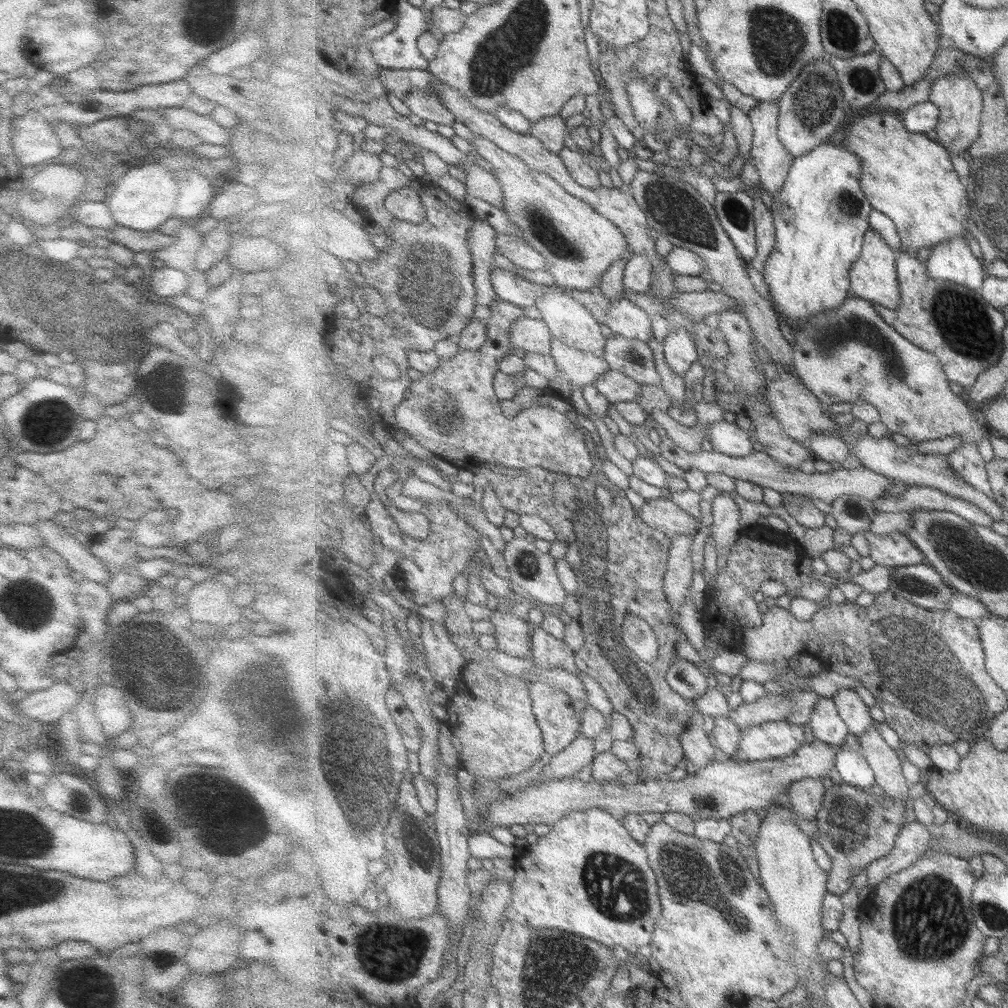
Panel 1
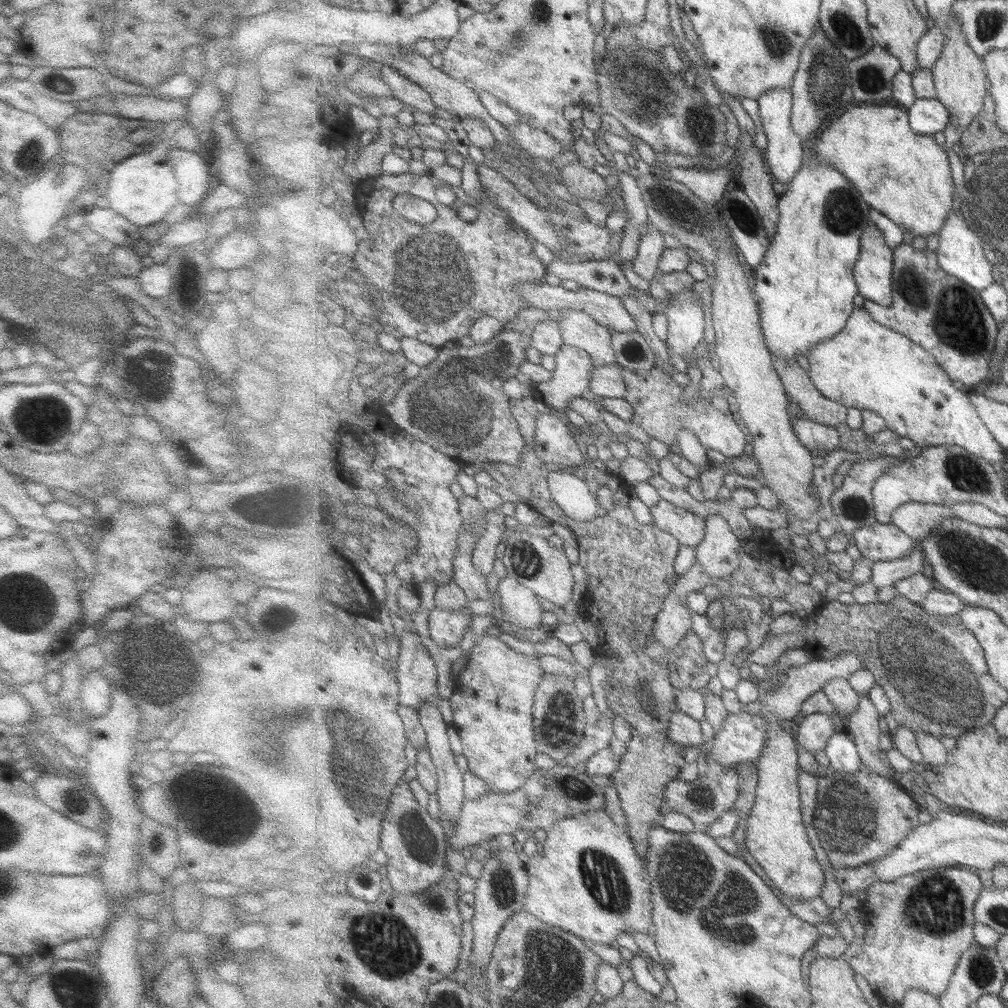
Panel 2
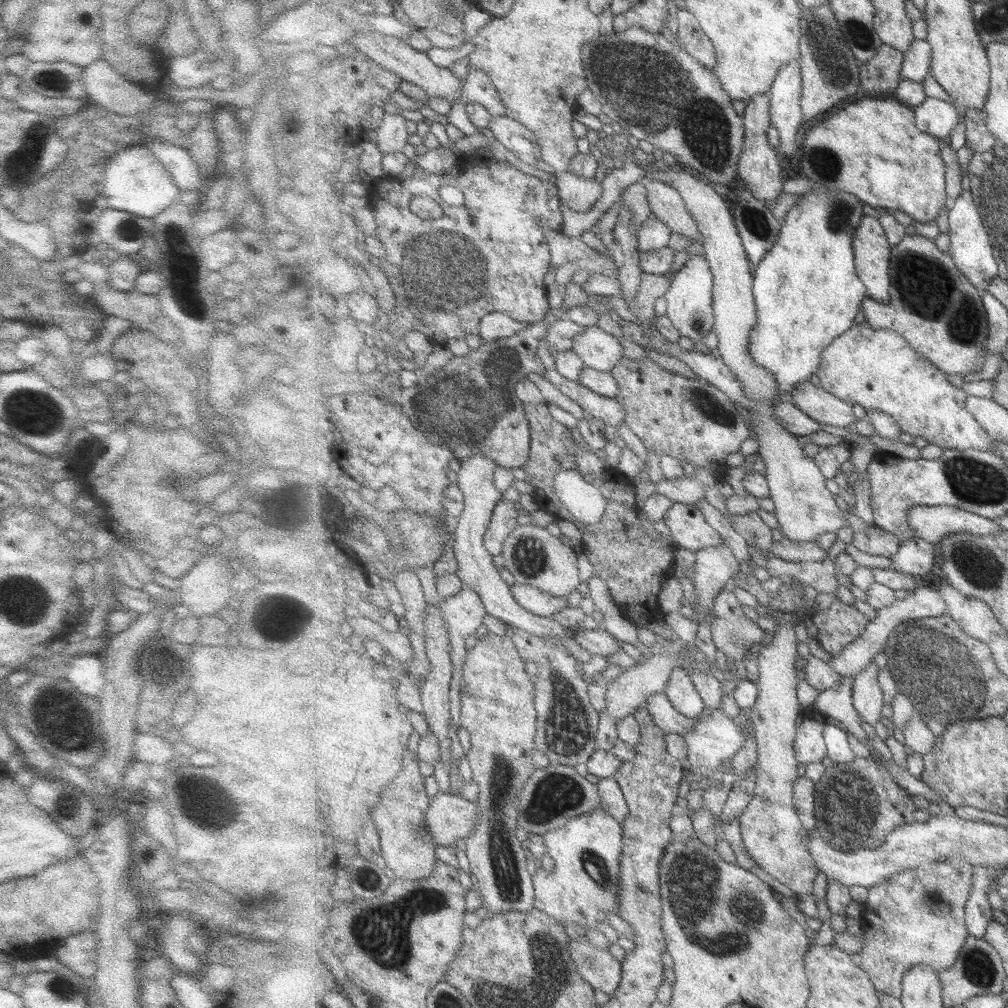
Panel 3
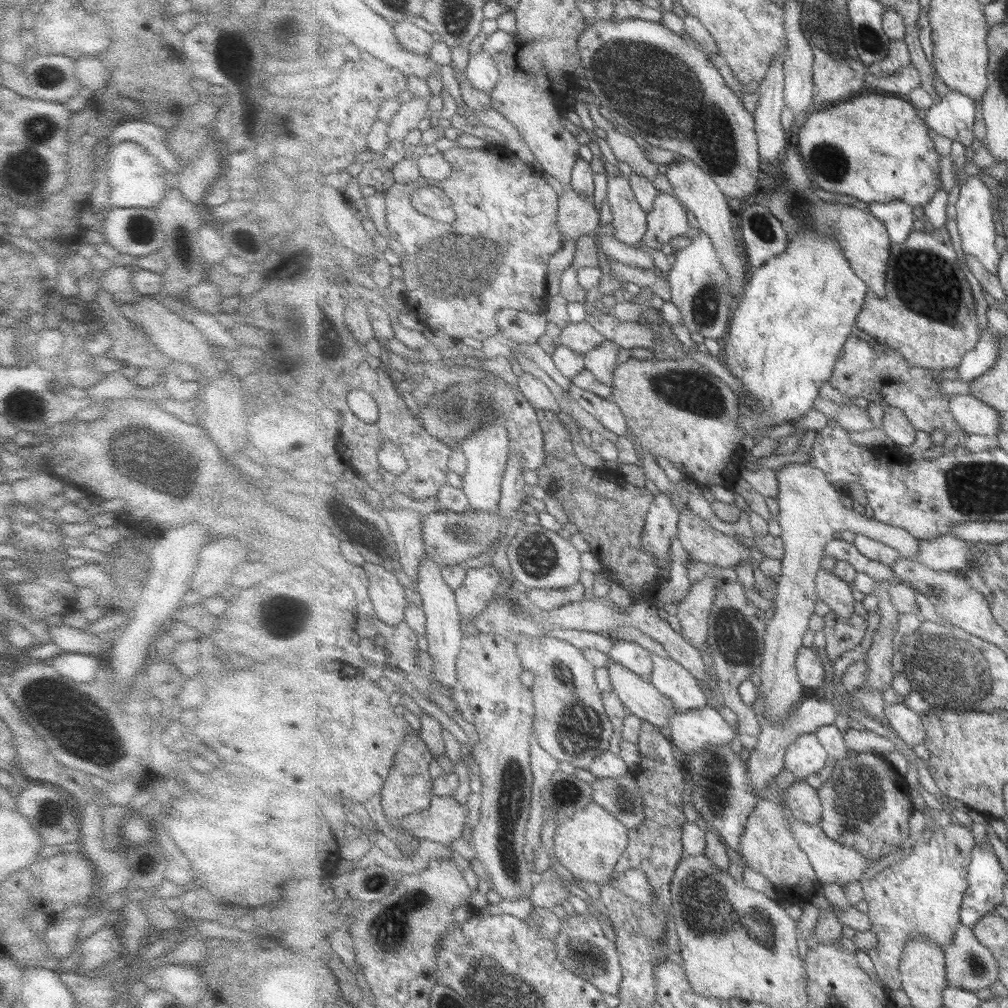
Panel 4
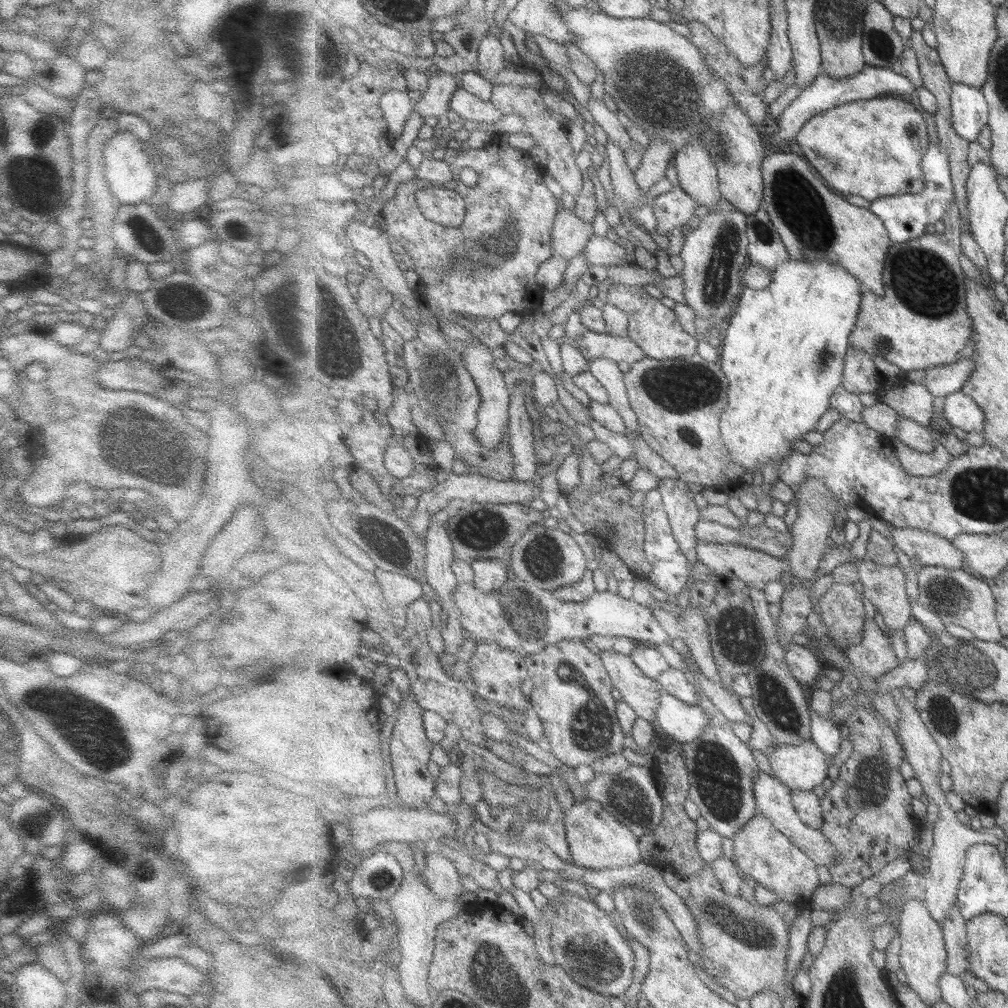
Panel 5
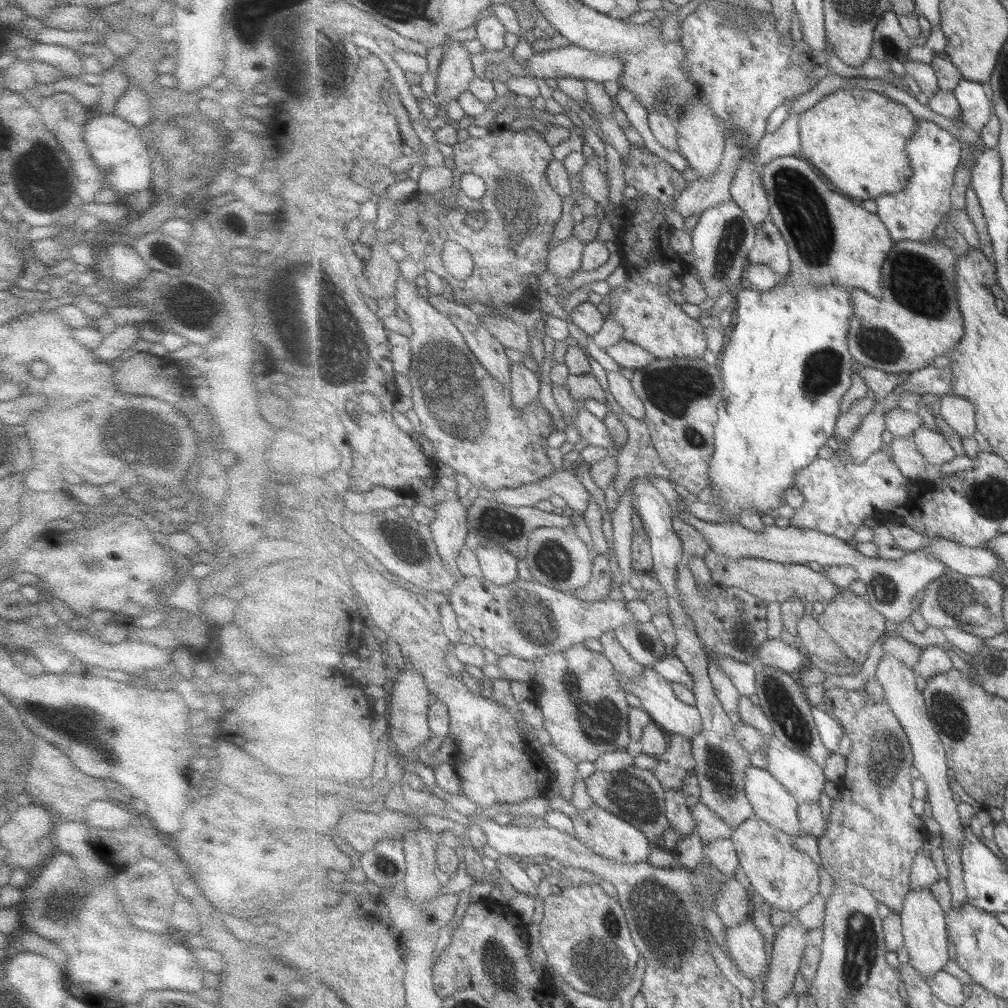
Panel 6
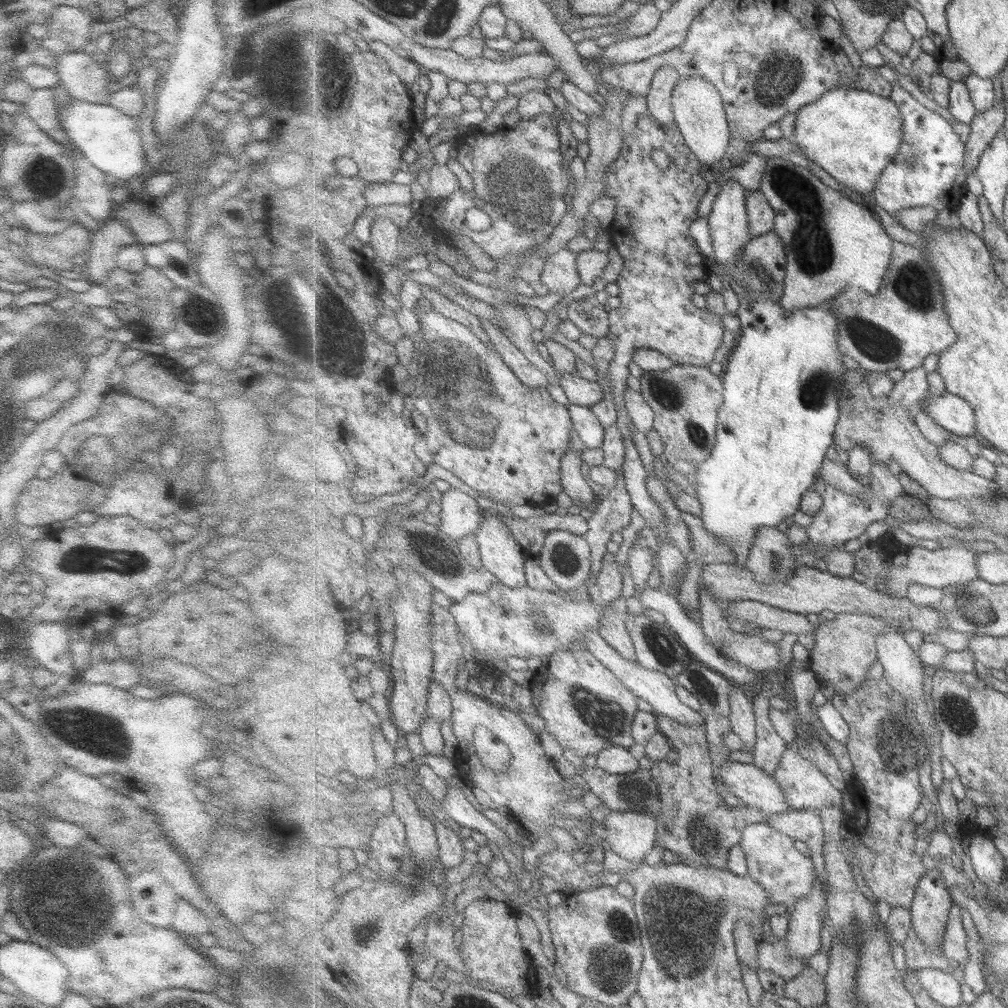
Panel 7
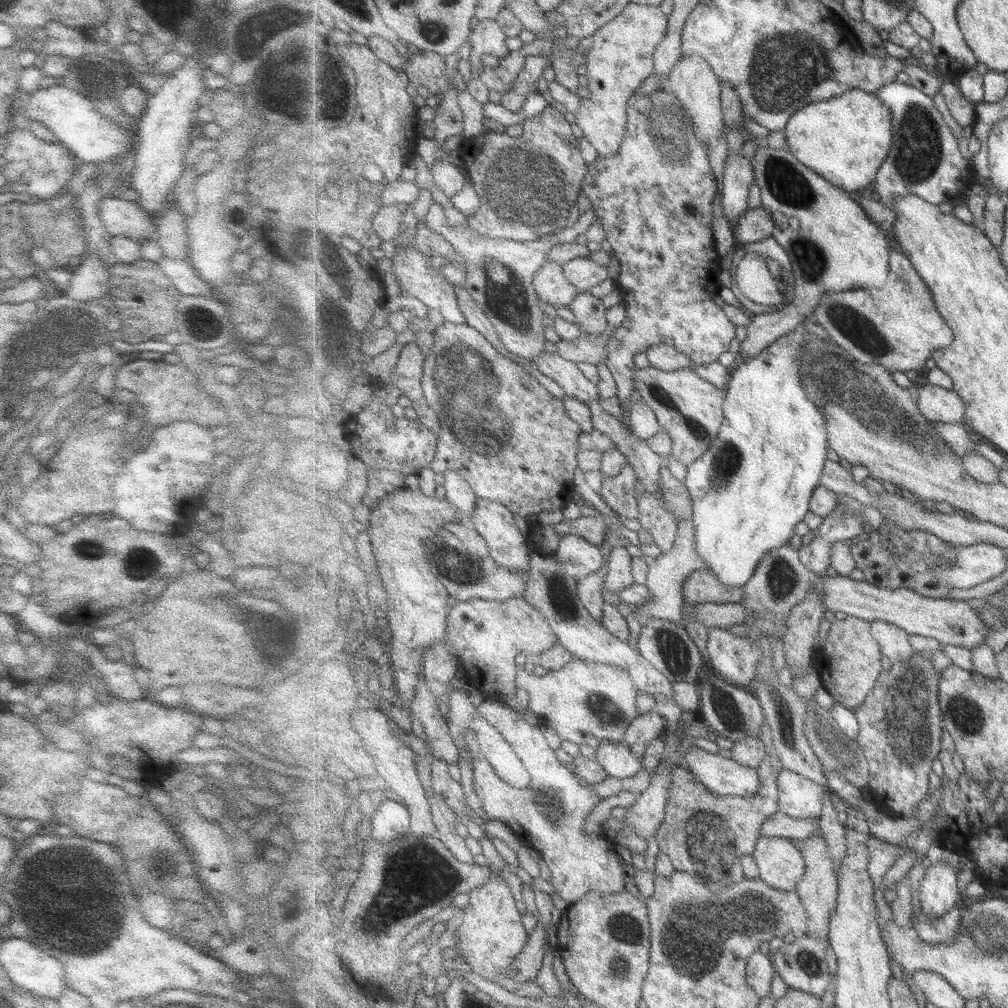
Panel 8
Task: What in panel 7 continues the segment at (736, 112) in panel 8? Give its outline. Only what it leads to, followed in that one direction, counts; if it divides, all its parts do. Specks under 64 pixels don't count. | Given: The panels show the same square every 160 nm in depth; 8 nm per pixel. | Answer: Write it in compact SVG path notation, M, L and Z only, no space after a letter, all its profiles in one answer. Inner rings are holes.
M763 138L754 140L750 144L750 149L752 152L756 152L766 158L784 158L790 160L793 164L798 164L803 168L808 168L819 177L819 180L823 180L823 184L827 184L827 186L835 188L835 190L842 192L844 195L847 194L847 196L850 197L850 200L859 200L858 204L863 206L870 206L871 204L870 198L843 186L843 184L839 184L833 176L829 176L829 173L826 170L823 170L823 168L821 168L818 164L815 164L815 162L813 162L793 140L790 141L783 138L778 141L768 142L765 138Z

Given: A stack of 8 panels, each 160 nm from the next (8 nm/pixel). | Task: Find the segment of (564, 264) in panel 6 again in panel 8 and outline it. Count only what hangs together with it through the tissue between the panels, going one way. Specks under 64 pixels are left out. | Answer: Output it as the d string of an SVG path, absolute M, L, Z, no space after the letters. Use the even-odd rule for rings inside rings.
M548 260L534 276L538 298L555 309L570 306L580 293L565 276L564 265Z

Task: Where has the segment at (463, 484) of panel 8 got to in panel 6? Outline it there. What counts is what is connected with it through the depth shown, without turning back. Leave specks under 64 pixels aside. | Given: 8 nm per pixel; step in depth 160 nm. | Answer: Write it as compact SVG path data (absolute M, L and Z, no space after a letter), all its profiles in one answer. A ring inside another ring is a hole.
M447 499L435 507L436 518L429 525L441 560L454 575L461 575L458 558L465 548L470 526L468 509L459 499Z

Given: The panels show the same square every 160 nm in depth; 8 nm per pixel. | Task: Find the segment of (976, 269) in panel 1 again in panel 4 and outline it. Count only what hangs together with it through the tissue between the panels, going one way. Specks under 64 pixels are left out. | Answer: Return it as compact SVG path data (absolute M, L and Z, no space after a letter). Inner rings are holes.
M977 174L967 177L961 184L960 195L955 205L955 220L964 255L976 256L985 265L985 268L993 274L997 274L1001 263L1001 254L997 252L997 246L995 246L995 238L999 233L996 226L997 212L994 210L995 198L996 196L987 186L981 174Z

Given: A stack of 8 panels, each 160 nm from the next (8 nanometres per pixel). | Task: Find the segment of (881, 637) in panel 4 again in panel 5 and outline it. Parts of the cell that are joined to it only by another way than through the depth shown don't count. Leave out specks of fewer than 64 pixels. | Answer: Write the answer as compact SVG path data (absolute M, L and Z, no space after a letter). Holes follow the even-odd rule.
M867 557L851 563L857 566L860 576L859 581L865 588L865 597L884 618L884 624L886 625L885 636L892 640L892 632L904 629L911 618L914 617L909 596L907 596L907 588L905 588L905 582L907 582L905 570L900 565L881 566L881 564L875 564Z

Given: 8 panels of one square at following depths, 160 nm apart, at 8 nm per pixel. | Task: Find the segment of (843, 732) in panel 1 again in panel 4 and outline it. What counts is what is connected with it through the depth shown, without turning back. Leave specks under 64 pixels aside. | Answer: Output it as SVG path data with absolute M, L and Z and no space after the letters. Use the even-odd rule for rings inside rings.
M805 733L788 746L784 765L798 781L804 781L811 774L819 774L830 758L816 733Z

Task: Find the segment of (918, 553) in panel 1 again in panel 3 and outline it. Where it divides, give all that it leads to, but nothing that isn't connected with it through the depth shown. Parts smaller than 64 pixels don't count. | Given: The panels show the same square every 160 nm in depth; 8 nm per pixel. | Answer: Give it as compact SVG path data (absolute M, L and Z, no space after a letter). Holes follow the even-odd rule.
M869 527L865 532L854 532L852 544L859 551L871 556L885 556L892 558L902 546L902 542L895 533L887 532L883 528Z

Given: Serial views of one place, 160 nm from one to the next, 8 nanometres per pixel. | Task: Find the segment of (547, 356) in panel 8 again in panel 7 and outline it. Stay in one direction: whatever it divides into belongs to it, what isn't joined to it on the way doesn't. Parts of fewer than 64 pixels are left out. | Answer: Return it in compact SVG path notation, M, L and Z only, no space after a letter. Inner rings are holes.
M564 372L558 377L559 385L565 392L570 404L591 408L606 397L604 388L598 381L587 380L577 372Z

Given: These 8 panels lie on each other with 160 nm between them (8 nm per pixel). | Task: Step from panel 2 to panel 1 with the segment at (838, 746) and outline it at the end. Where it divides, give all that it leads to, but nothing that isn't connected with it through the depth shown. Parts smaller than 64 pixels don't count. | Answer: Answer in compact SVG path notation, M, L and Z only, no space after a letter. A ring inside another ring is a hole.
M849 745L841 747L835 764L843 782L862 789L872 787L876 783L875 773L862 751Z

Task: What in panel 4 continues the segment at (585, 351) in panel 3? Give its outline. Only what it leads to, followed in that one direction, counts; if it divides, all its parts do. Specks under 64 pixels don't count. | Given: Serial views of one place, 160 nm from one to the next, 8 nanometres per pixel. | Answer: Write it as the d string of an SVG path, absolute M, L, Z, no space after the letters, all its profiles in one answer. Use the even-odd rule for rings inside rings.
M608 340L599 348L591 350L584 355L585 366L589 369L599 382L614 386L615 369L617 368L617 349L620 346Z

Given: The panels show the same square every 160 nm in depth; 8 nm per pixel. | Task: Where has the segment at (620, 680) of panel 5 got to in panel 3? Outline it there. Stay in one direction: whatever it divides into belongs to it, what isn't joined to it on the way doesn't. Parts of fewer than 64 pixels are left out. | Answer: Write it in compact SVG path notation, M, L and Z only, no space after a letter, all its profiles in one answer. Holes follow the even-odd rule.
M664 693L649 696L646 707L649 708L651 716L654 717L655 724L665 734L682 735L694 729L696 721L681 714Z

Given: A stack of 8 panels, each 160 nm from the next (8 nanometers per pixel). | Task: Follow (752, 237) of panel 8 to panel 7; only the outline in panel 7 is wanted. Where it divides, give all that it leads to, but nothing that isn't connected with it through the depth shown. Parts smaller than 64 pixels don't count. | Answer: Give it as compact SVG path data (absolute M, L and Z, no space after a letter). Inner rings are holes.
M754 190L747 194L747 208L750 217L750 233L753 238L771 233L776 225L775 210L767 197L760 191Z

